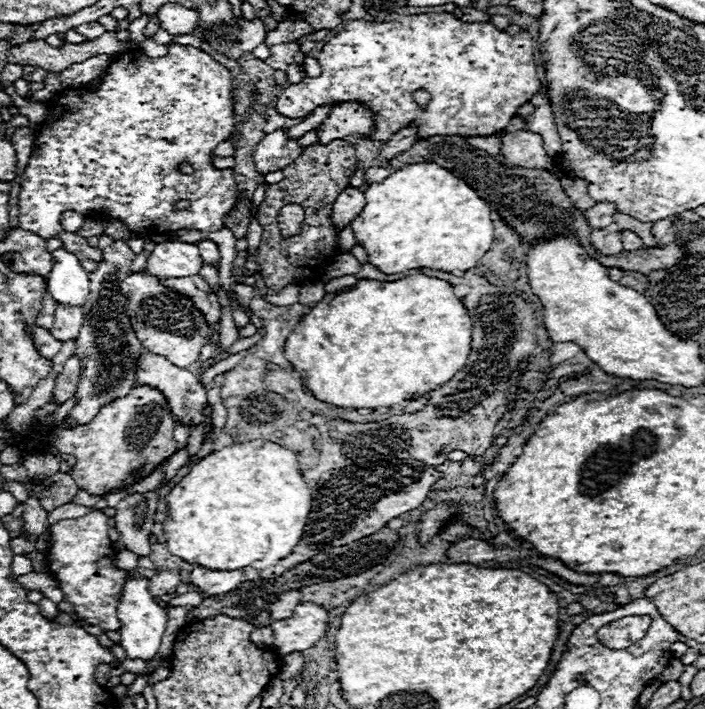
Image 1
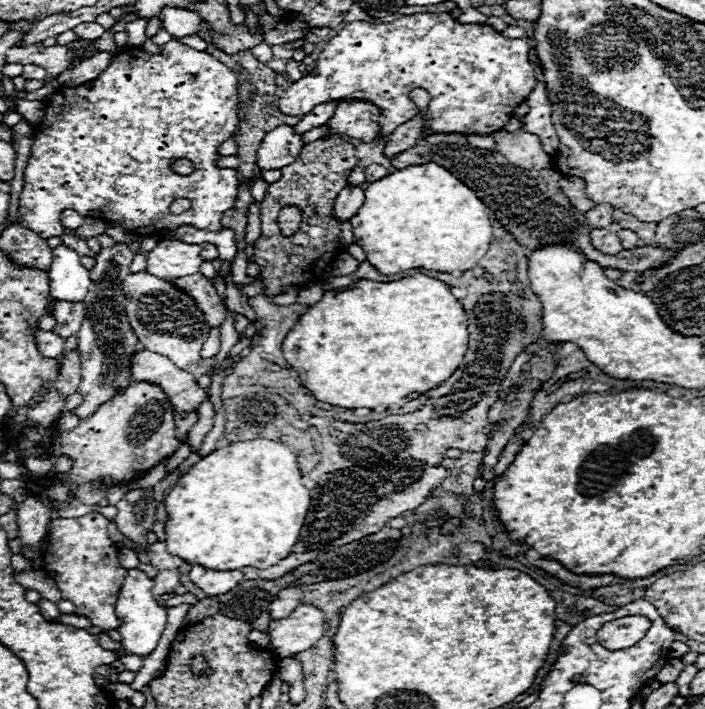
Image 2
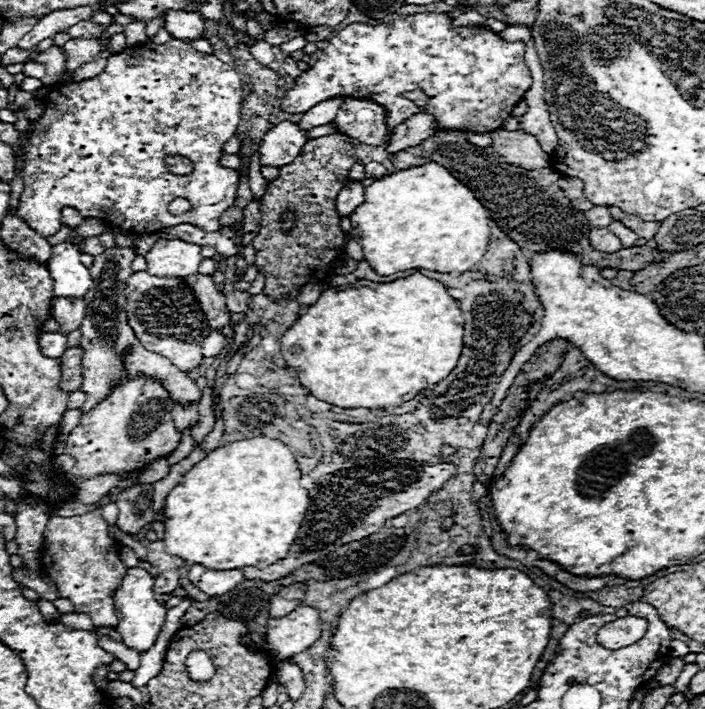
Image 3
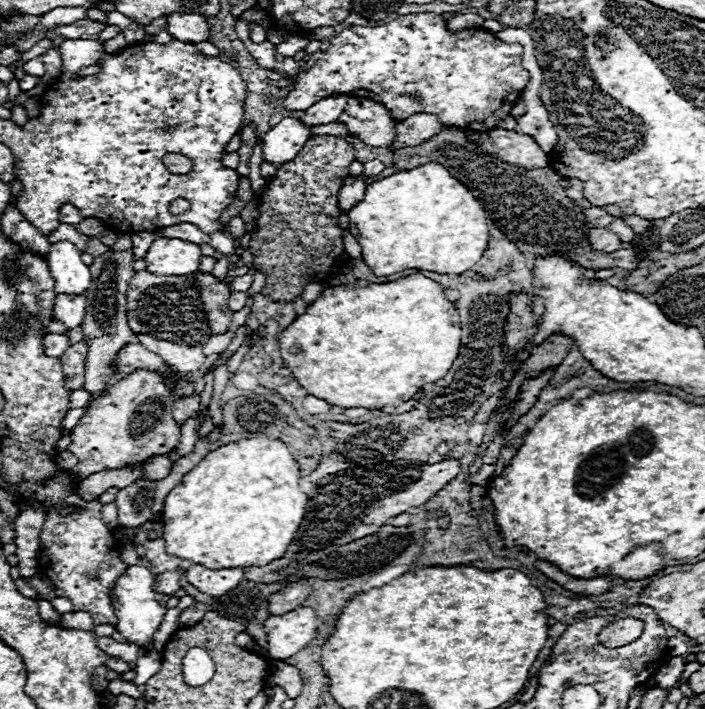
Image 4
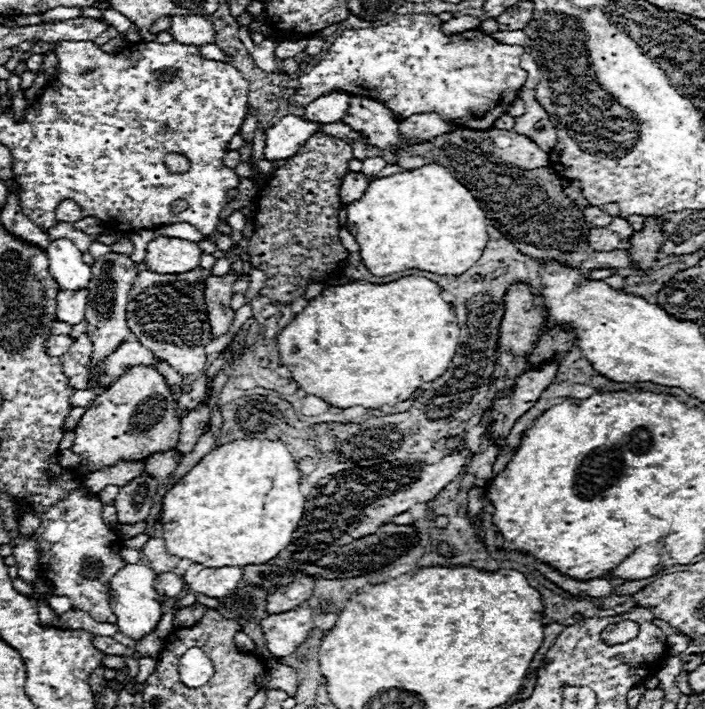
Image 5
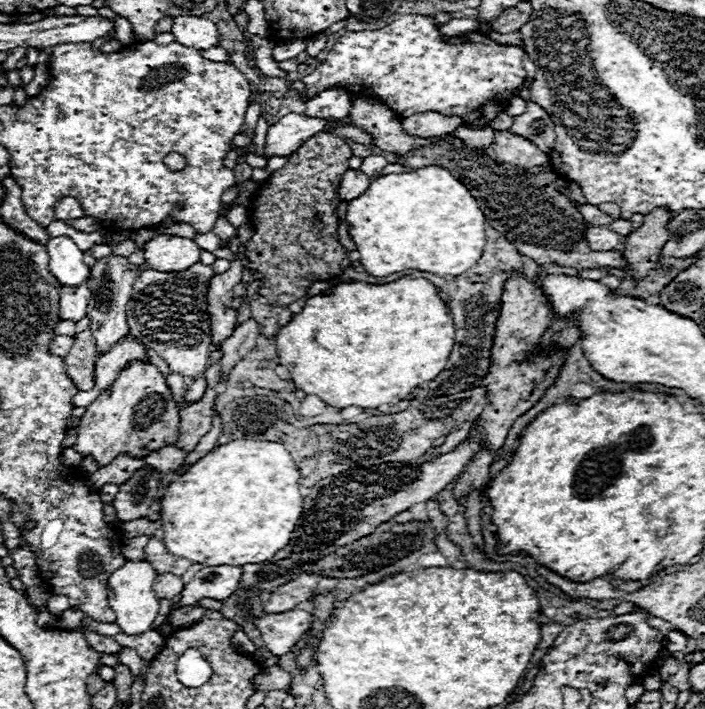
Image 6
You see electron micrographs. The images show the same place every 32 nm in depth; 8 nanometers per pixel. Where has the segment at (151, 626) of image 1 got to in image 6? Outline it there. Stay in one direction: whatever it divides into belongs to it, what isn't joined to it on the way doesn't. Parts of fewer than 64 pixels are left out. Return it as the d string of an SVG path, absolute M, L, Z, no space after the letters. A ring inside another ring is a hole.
M126 560L122 568L118 568L108 582L108 604L110 608L116 612L116 624L122 628L124 634L142 634L150 630L152 620L158 614L158 598L154 596L152 584L156 578L156 570L152 568L150 562L146 560L138 560L138 562L130 562Z

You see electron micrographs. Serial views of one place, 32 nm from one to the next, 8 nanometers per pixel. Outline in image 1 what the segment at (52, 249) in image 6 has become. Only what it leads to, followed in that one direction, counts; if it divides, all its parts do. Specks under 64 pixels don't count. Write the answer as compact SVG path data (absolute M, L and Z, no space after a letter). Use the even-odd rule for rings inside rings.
M66 248L52 252L52 270L48 278L48 292L56 302L82 306L88 296L90 278L88 272L80 266L80 260Z

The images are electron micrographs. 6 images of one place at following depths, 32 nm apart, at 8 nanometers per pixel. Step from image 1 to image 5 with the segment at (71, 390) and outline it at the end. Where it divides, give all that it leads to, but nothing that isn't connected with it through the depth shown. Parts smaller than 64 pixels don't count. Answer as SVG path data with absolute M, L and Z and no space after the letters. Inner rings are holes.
M84 332L70 346L70 350L62 356L64 372L66 372L66 376L70 376L70 386L76 388L76 390L86 390L88 388L90 354L92 354L92 342L90 342L88 332Z

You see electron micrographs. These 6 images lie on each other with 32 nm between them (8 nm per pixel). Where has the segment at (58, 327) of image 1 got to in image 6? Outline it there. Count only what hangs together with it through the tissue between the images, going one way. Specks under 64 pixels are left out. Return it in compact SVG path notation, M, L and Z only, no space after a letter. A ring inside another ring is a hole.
M90 278L80 284L80 288L62 288L60 292L60 318L62 320L82 320L86 316L90 302Z

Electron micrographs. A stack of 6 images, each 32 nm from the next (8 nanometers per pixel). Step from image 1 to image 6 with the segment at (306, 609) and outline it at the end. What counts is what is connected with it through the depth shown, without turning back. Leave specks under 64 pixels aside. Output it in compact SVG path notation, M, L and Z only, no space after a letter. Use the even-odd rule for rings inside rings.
M294 608L282 614L264 614L262 618L254 620L254 626L262 634L264 648L276 656L284 656L292 652L296 642L310 628L310 622L312 622L310 612Z

